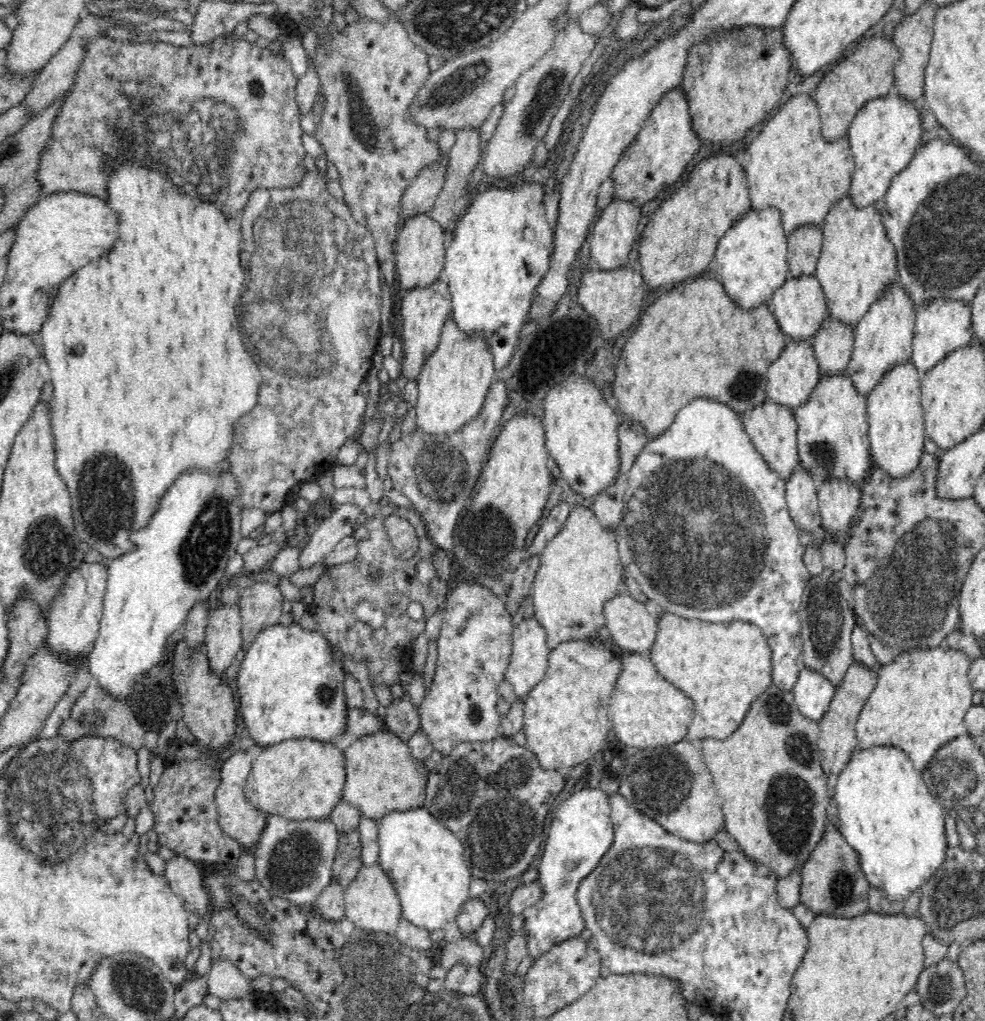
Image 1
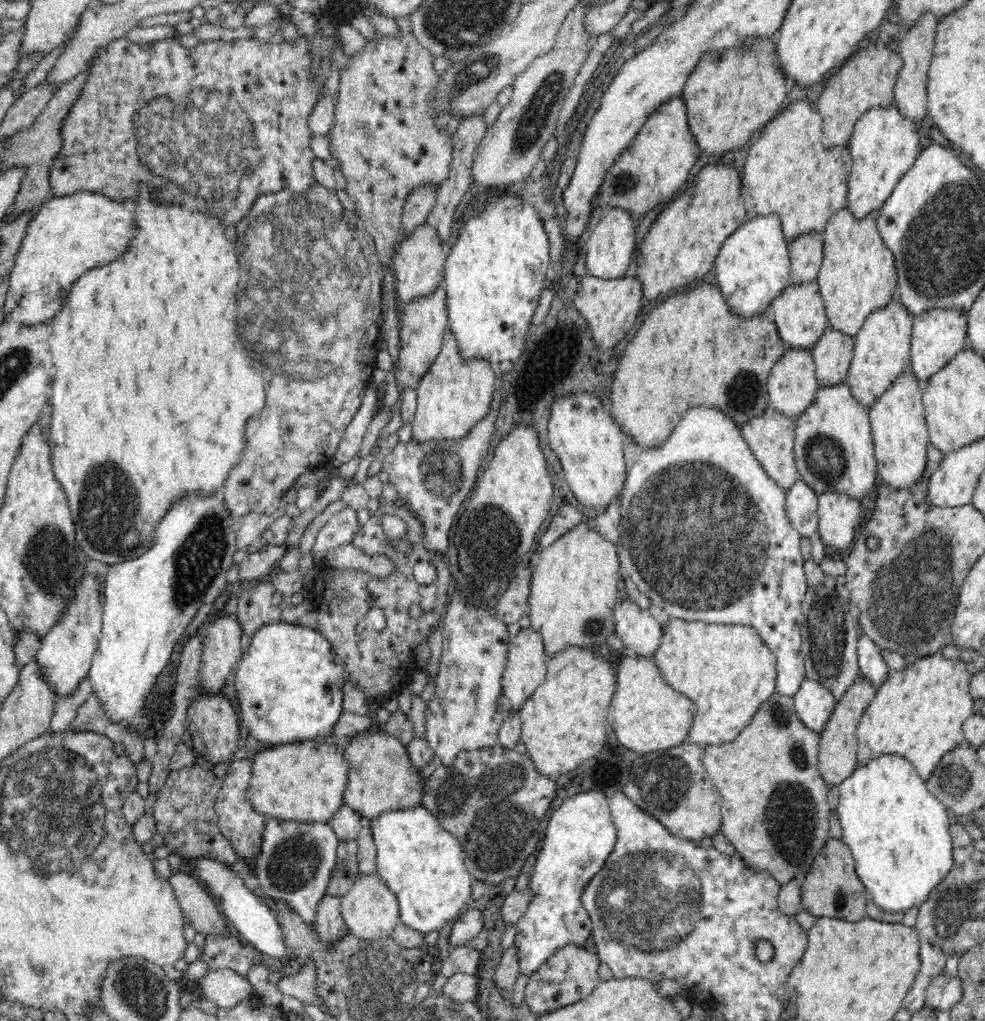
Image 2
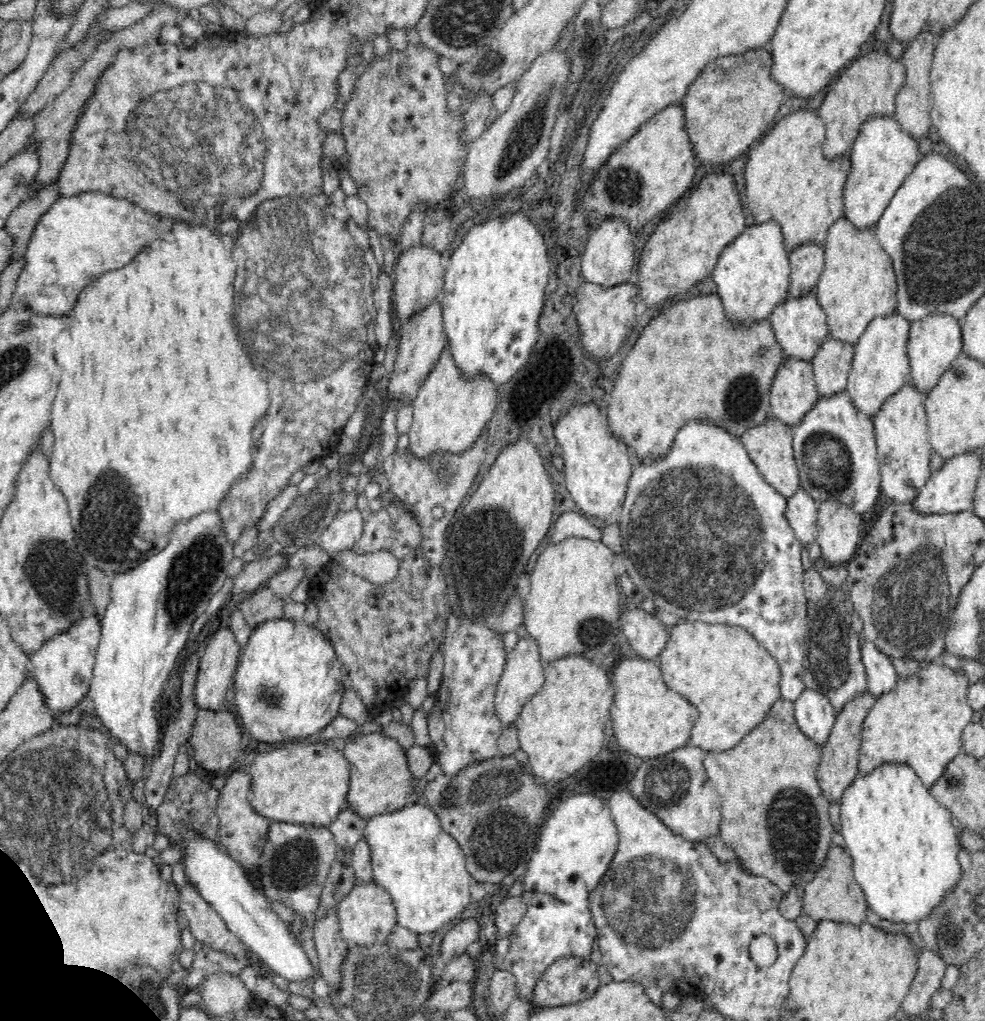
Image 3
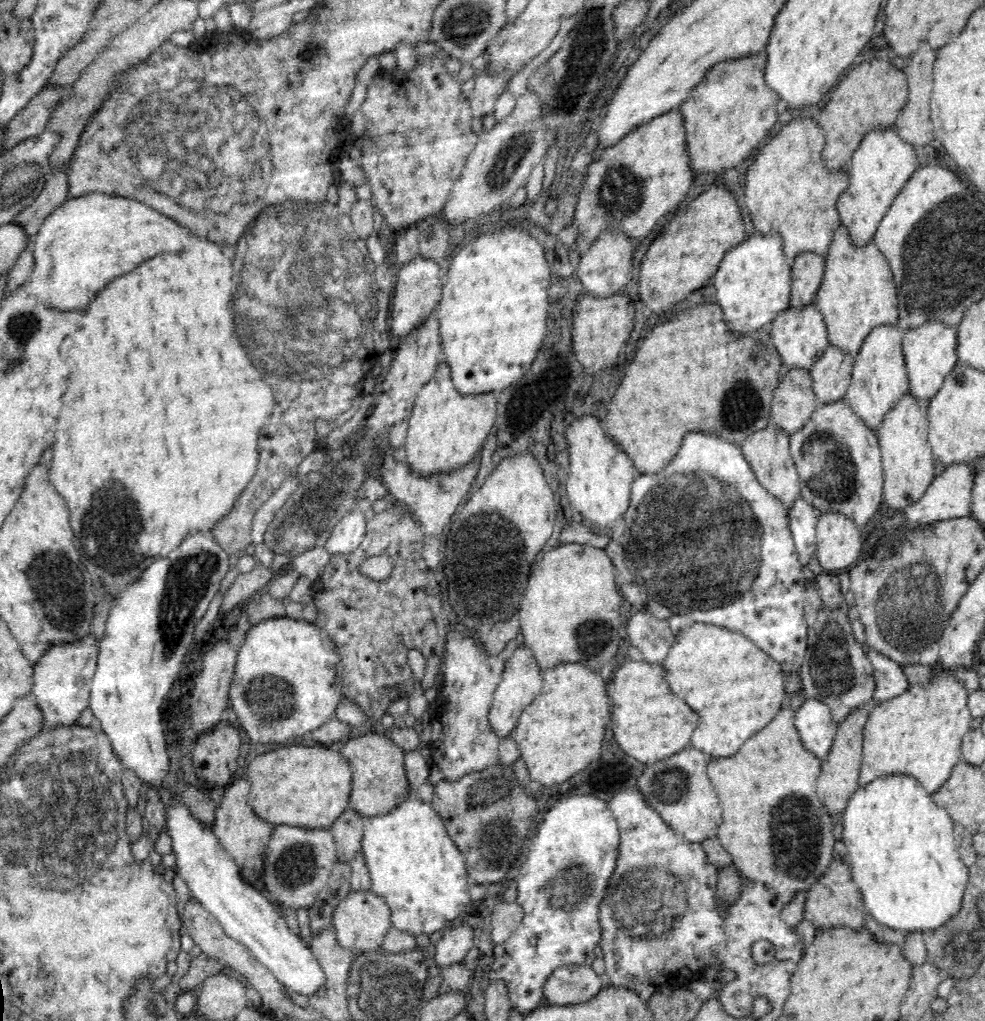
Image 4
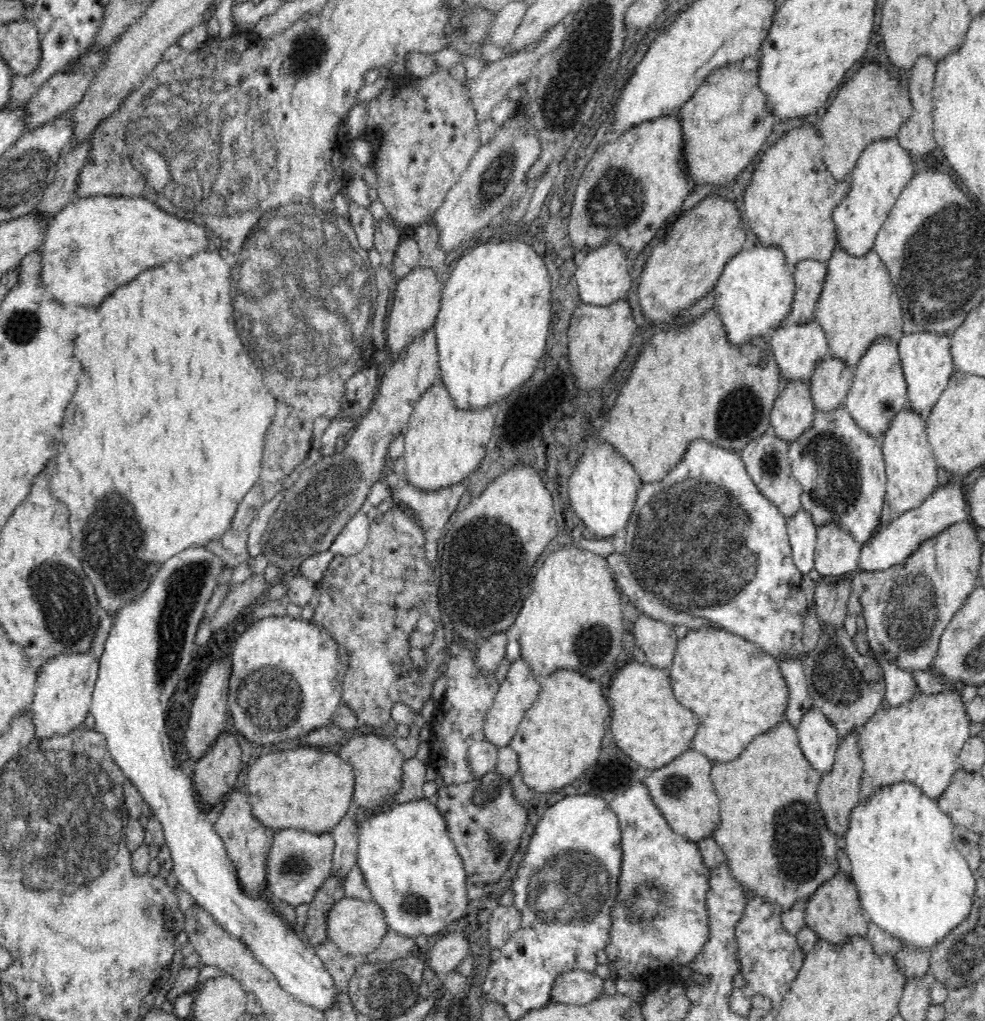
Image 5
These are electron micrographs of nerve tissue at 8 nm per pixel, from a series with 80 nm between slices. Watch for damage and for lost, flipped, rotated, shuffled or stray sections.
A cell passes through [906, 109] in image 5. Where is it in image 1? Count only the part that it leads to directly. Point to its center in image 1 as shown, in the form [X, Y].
[868, 74]

